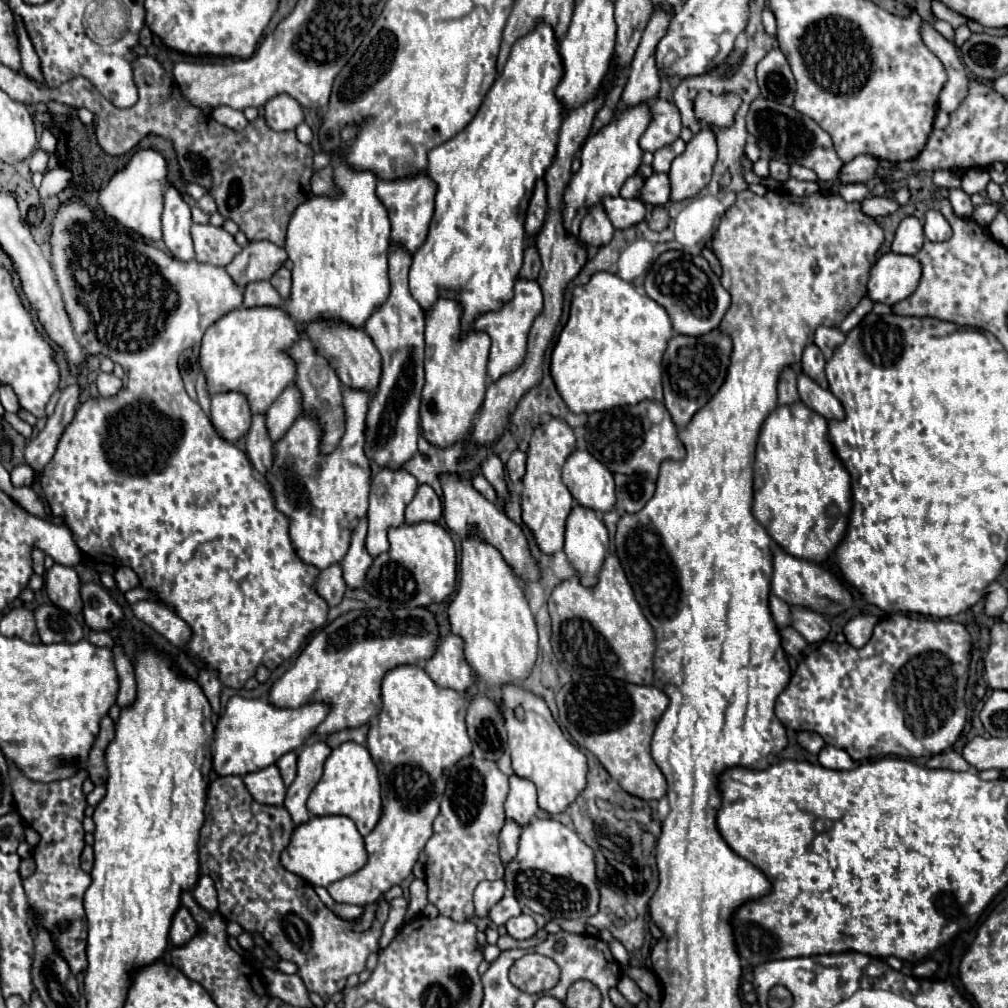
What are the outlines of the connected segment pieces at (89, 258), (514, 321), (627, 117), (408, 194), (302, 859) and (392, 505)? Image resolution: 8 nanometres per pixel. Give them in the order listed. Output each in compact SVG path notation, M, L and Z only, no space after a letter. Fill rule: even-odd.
M71 200L69 204L59 206L59 212L53 222L53 236L51 236L51 264L57 276L57 284L63 292L63 302L65 310L69 312L73 330L77 340L81 342L83 348L87 348L89 354L103 354L109 356L113 362L119 362L123 370L127 372L127 384L119 390L117 396L109 400L109 404L99 404L95 398L85 400L79 410L75 412L75 420L65 428L61 440L59 440L59 450L55 452L53 460L47 464L47 478L45 472L41 474L41 486L45 500L51 508L51 516L63 518L65 526L71 530L73 540L77 548L93 558L95 562L109 564L113 568L117 566L129 566L141 580L141 588L151 590L157 596L157 602L175 608L173 612L185 620L191 628L191 638L183 646L185 654L189 660L193 660L197 666L215 670L219 672L221 684L229 688L243 688L249 678L255 676L259 666L265 666L269 672L273 672L283 660L291 658L299 646L307 640L307 636L325 624L327 620L327 602L319 598L313 590L313 582L317 580L319 570L315 566L307 566L305 562L299 560L295 554L291 540L289 540L289 520L285 514L281 514L275 508L275 500L271 496L271 490L265 482L259 482L253 478L253 468L245 452L223 440L215 428L211 426L207 414L201 410L197 402L193 402L185 388L183 380L179 376L177 368L177 358L185 348L191 348L201 342L205 330L217 322L221 316L227 312L239 308L243 304L243 286L233 282L233 278L227 274L225 268L221 266L211 266L211 264L201 264L201 262L177 262L173 256L165 254L163 250L149 246L141 240L133 240L129 234L113 230L111 224L99 222L91 210L87 210L79 200Z
M517 280L515 282L515 296L511 302L507 302L499 312L489 312L479 316L473 322L475 332L487 332L491 338L491 354L489 354L489 378L495 382L503 374L513 372L517 366L521 366L525 358L525 346L527 346L527 334L535 322L535 318L541 314L541 290L537 290L537 282L525 282Z
M633 106L617 112L615 118L601 128L597 134L589 136L581 148L581 168L571 176L563 194L563 226L565 232L573 238L579 236L579 226L583 216L597 204L603 202L605 196L619 196L619 188L623 182L633 176L641 164L643 150L639 148L639 138L649 124L649 106Z
M425 174L389 182L379 180L377 198L387 208L391 220L391 242L413 254L421 246L421 242L425 242L425 234L429 230L429 214L433 214L433 182L429 182Z
M315 816L309 822L295 828L291 844L281 854L285 870L301 876L313 886L329 886L349 874L355 874L367 864L367 850L363 836L355 822L347 816Z
M381 470L373 480L371 480L371 492L369 492L369 530L367 530L367 540L365 548L371 554L371 558L377 558L379 554L389 550L389 540L387 540L387 530L393 526L403 524L403 512L405 506L413 500L415 490L417 490L417 480L411 476L407 470Z

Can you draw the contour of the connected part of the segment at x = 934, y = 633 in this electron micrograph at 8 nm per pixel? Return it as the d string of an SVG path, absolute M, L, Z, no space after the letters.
M891 614L877 622L871 640L861 648L823 642L797 666L791 684L775 704L777 718L795 732L817 732L827 744L845 750L855 762L881 756L919 760L951 748L967 722L965 686L969 678L971 634L951 620L915 620L907 614Z

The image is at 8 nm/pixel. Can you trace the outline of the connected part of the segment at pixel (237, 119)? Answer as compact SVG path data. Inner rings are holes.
M221 106L221 108L217 108L211 116L213 116L219 124L223 124L223 126L235 130L235 132L241 132L241 130L247 126L247 118L245 118L245 114L239 112L239 110L233 110L233 108L229 108L229 106Z

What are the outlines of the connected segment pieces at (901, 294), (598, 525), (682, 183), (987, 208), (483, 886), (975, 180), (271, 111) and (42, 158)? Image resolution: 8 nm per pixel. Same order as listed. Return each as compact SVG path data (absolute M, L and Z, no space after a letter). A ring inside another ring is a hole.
M883 254L871 268L867 282L867 298L881 304L897 304L905 300L917 288L921 278L921 266L915 256Z
M575 504L567 518L563 552L567 554L583 586L593 588L597 584L597 574L601 572L607 544L607 528L597 512Z
M701 130L687 144L685 152L677 156L669 170L671 200L687 200L697 196L711 180L711 172L717 160L717 144L711 130Z
M987 202L987 204L975 208L975 212L973 212L973 220L981 222L981 224L991 224L991 220L997 216L999 210L1001 210L999 204L995 206L995 204L989 204L989 202Z
M483 880L475 890L475 914L479 918L487 918L489 910L503 898L505 882L503 880Z
M973 168L973 170L967 170L961 174L961 188L971 196L971 194L977 194L977 192L983 192L985 186L989 184L989 172L987 170L981 170L981 168Z
M279 94L265 104L265 120L269 128L277 132L295 130L303 122L301 106L297 100L289 98L287 94Z
M35 150L35 154L29 158L31 172L43 172L47 168L47 154L41 150Z

